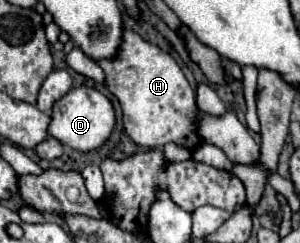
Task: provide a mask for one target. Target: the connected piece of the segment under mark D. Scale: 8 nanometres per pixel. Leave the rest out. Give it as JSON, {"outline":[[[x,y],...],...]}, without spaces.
{"outline":[[[78,87],[68,91],[52,109],[52,123],[48,133],[56,137],[62,145],[70,145],[76,151],[92,151],[104,145],[116,125],[116,111],[112,101],[94,87]]]}

